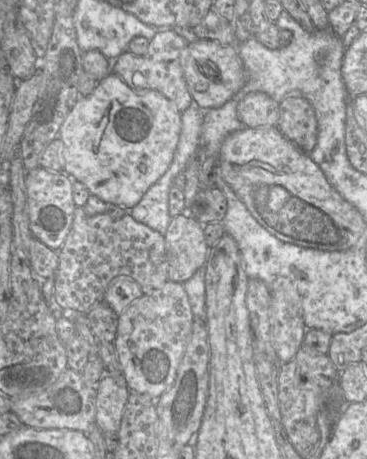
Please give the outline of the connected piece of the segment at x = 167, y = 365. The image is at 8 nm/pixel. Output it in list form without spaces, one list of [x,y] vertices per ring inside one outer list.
[[[167,281],[152,294],[143,294],[133,301],[118,317],[114,341],[127,386],[132,391],[148,394],[155,401],[173,384],[191,336],[194,314],[183,283]]]

